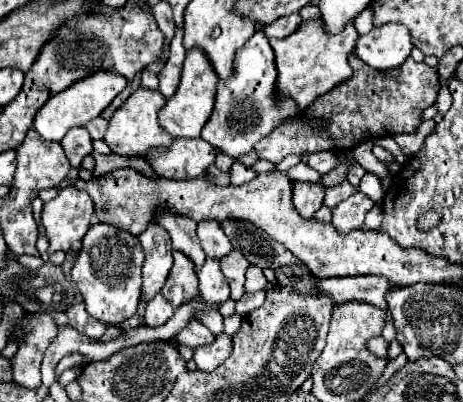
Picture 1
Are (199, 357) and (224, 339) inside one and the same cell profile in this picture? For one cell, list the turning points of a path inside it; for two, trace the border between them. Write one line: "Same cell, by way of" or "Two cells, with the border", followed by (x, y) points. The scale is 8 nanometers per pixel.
Same cell, by way of (213, 348)

